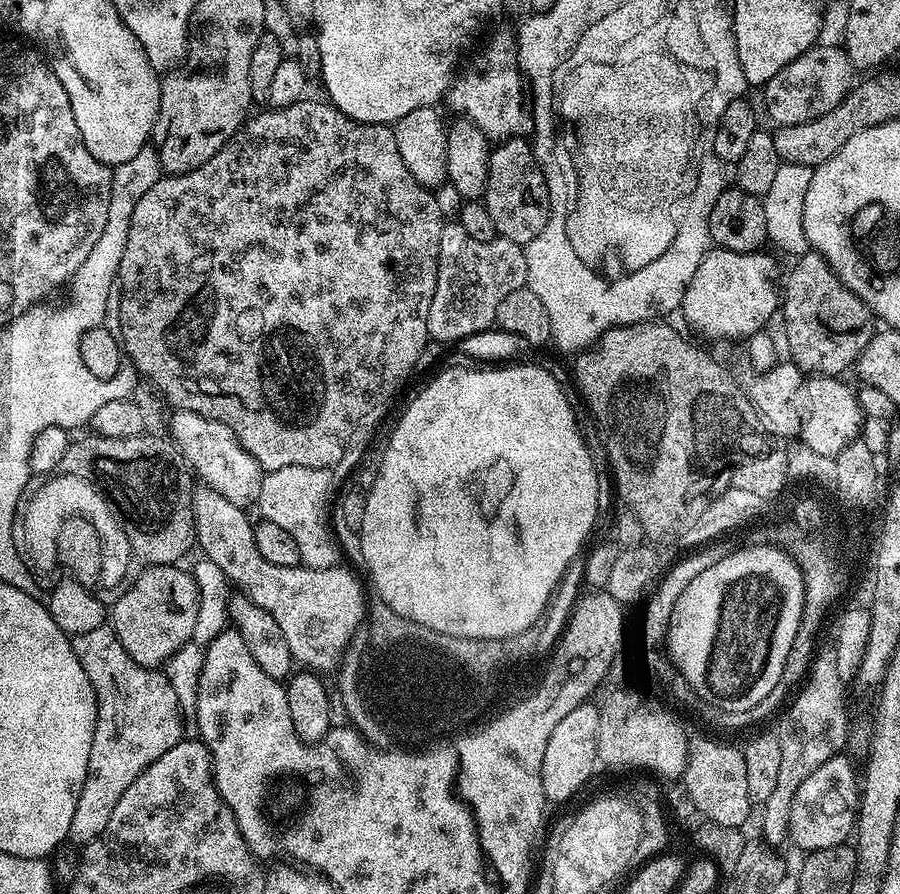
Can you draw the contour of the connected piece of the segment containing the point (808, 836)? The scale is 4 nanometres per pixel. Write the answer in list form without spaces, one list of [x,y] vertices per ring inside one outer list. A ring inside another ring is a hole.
[[[844,755],[829,756],[826,762],[822,762],[822,766],[818,766],[818,770],[814,770],[814,774],[810,774],[810,778],[806,778],[802,782],[802,786],[799,786],[794,794],[793,805],[790,806],[787,839],[791,843],[796,843],[801,848],[801,853],[807,854],[833,848],[839,844],[847,844],[853,835],[856,827],[858,805],[862,797],[862,788],[858,783],[858,774],[856,778],[856,768],[852,765],[851,758]]]

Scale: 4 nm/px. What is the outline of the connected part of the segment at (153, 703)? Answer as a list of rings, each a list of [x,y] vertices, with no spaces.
[[[111,627],[72,636],[71,642],[74,654],[78,654],[78,660],[96,690],[96,730],[88,777],[68,831],[73,841],[87,842],[106,830],[106,822],[110,822],[118,798],[126,794],[128,787],[155,760],[174,747],[185,732],[184,720],[180,717],[182,709],[168,677],[163,671],[138,666],[138,662],[126,654]]]

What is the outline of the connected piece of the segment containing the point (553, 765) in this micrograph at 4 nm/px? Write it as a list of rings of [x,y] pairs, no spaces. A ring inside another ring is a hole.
[[[592,702],[574,706],[558,726],[550,734],[550,742],[546,742],[546,754],[542,754],[542,790],[545,801],[560,804],[568,800],[588,779],[592,771],[598,768],[596,755],[596,735],[598,734],[598,718],[600,711]]]

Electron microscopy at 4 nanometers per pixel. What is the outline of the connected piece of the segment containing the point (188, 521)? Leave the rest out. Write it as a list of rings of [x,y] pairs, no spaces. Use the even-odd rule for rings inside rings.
[[[88,434],[85,440],[71,441],[56,472],[91,481],[108,494],[115,488],[140,488],[133,496],[120,492],[114,499],[114,508],[129,539],[135,563],[140,566],[179,565],[180,559],[196,544],[196,519],[192,513],[193,473],[179,451],[181,449],[175,443],[167,444],[162,437],[151,434],[121,440]],[[72,456],[76,456],[76,464],[72,464]]]

